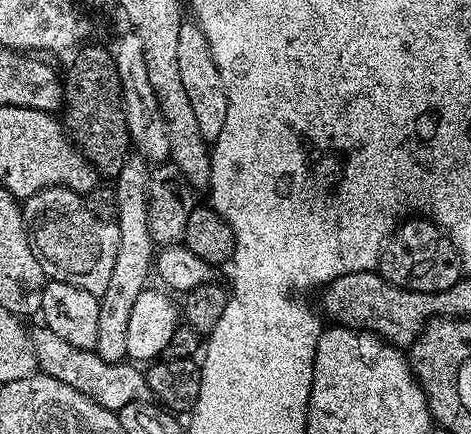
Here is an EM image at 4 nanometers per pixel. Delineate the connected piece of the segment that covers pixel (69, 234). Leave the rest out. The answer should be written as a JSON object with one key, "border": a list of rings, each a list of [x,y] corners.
{"border":[[[61,185],[30,195],[22,205],[24,223],[30,230],[32,250],[42,267],[45,278],[62,283],[74,283],[82,291],[97,295],[106,291],[114,271],[116,244],[120,232],[115,220],[103,221],[92,216],[88,202],[81,194]]]}

